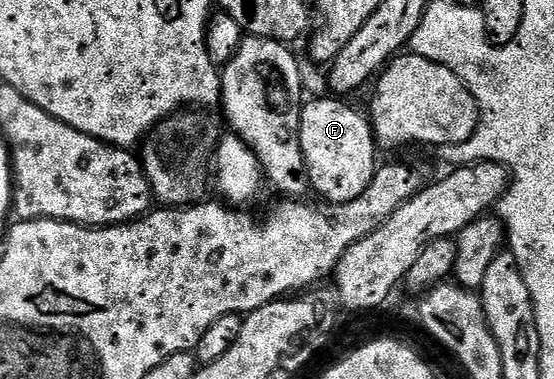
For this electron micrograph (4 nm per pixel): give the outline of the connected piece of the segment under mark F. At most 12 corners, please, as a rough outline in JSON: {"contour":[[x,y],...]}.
{"contour":[[346,101],[299,113],[312,191],[357,200],[377,169],[375,131]]}

